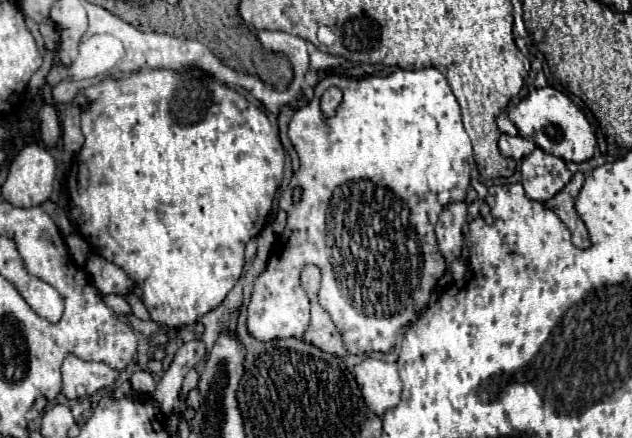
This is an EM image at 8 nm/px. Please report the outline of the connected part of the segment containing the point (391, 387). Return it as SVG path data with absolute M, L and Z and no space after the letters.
M366 358L362 364L356 366L354 376L368 408L374 414L382 416L384 412L396 408L396 404L400 402L402 382L396 364Z

